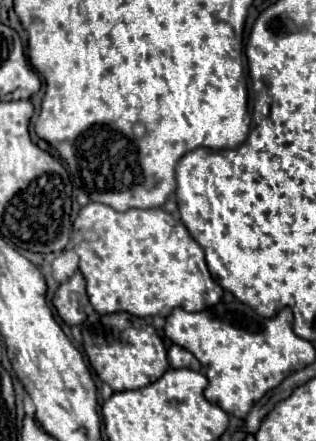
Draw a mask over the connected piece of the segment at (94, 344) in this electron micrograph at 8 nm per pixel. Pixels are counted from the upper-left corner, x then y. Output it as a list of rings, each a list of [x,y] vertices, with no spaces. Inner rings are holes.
[[[92,312],[82,324],[82,346],[98,378],[106,382],[114,392],[136,390],[152,384],[168,370],[168,356],[162,338],[152,326],[138,324],[138,320],[126,312]]]

